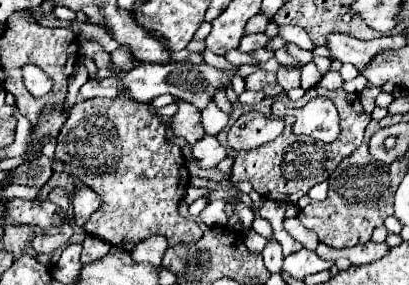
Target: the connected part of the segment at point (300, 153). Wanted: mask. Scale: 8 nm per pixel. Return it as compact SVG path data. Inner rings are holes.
M335 90L335 106L339 110L339 118L341 118L341 134L333 144L323 144L323 142L303 142L301 136L295 136L292 126L295 121L293 116L283 118L284 130L281 136L277 136L273 142L263 144L261 148L255 150L233 150L226 140L229 128L235 123L237 118L243 114L244 108L246 112L257 110L270 116L272 106L272 98L265 98L263 101L254 106L242 105L239 102L232 104L232 113L229 115L227 126L216 136L219 142L225 146L228 156L233 158L233 168L231 168L231 180L233 182L251 182L253 190L257 194L261 194L263 198L269 200L281 200L287 204L297 204L297 200L301 196L305 196L309 192L309 188L313 188L315 184L327 180L331 176L331 172L337 168L337 164L349 156L355 148L359 148L359 144L363 142L363 134L365 134L365 126L369 124L369 116L363 114L363 106L359 102L357 94L349 94L345 90Z

